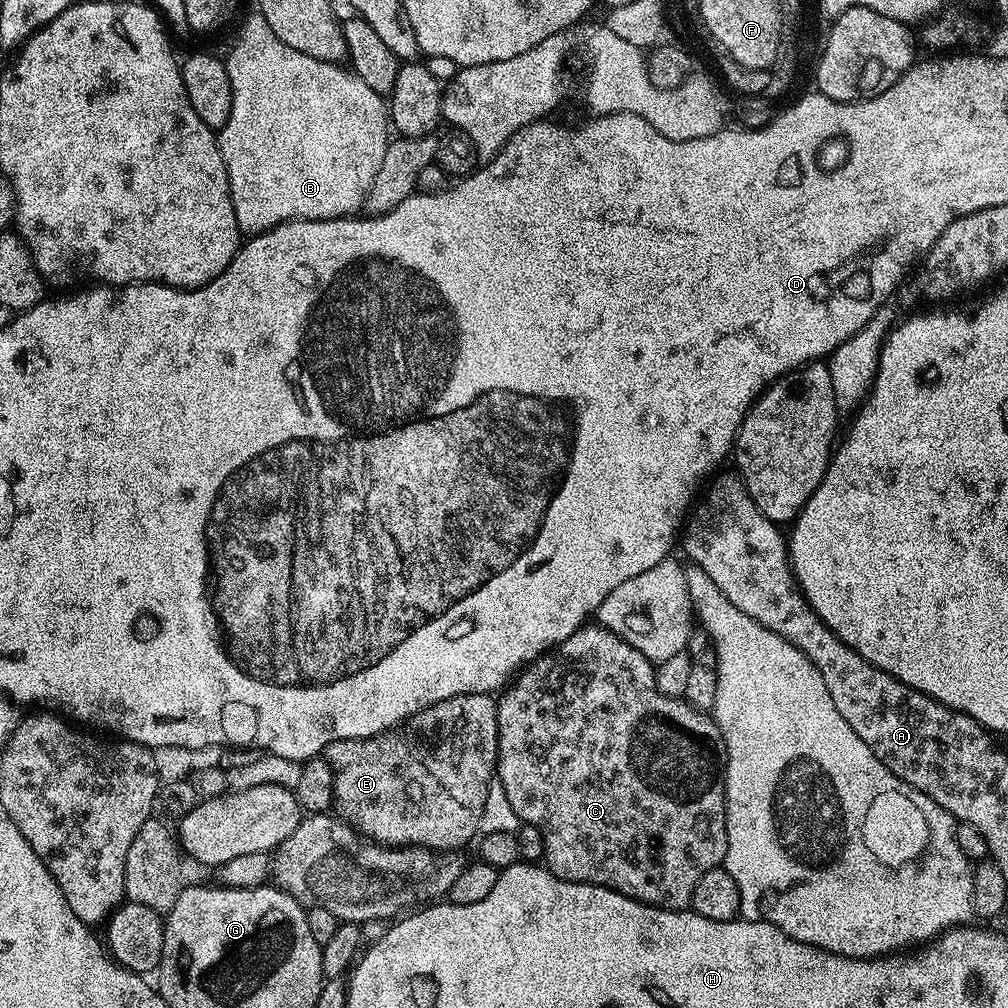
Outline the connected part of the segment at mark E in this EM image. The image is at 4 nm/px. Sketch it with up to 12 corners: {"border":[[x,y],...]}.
{"border":[[446,698],[322,756],[334,808],[389,846],[461,850],[496,700]]}

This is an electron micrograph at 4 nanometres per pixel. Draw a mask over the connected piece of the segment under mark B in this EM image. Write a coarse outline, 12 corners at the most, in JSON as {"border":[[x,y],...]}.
{"border":[[253,14],[219,129],[251,238],[363,205],[390,108]]}

